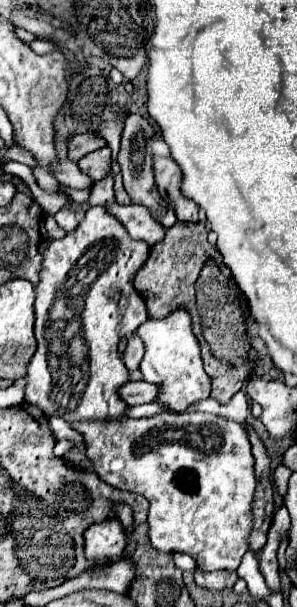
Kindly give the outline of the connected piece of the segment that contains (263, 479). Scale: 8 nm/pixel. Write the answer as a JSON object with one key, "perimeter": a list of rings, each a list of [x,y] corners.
{"perimeter":[[[244,424],[250,442],[252,442],[252,454],[256,460],[256,498],[254,498],[254,530],[250,534],[250,550],[258,552],[266,544],[266,534],[272,524],[272,512],[274,512],[274,482],[272,482],[272,468],[270,468],[270,454],[266,450],[266,444],[260,440],[260,436],[254,432],[250,424]]]}

